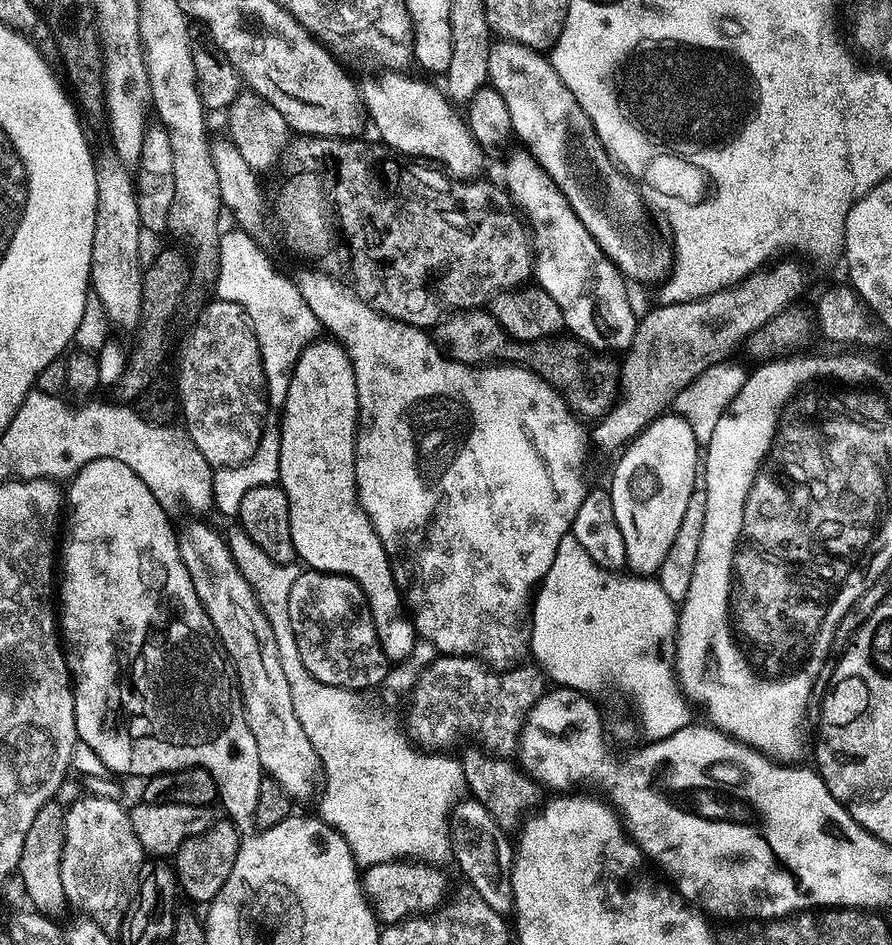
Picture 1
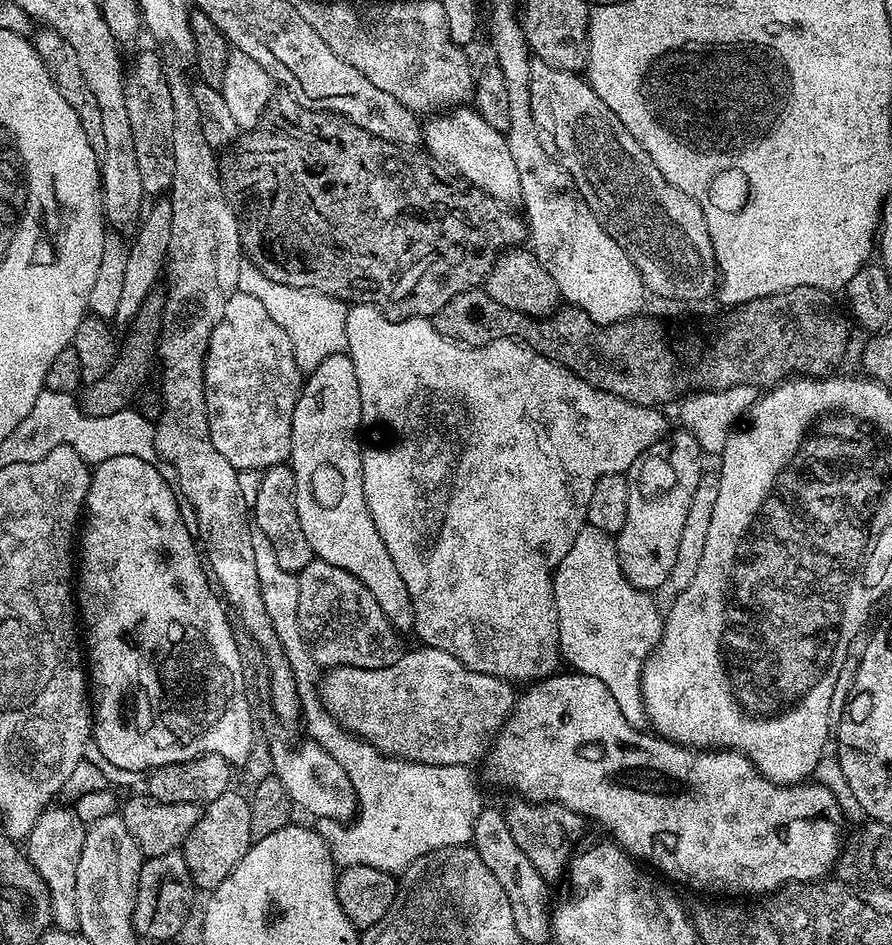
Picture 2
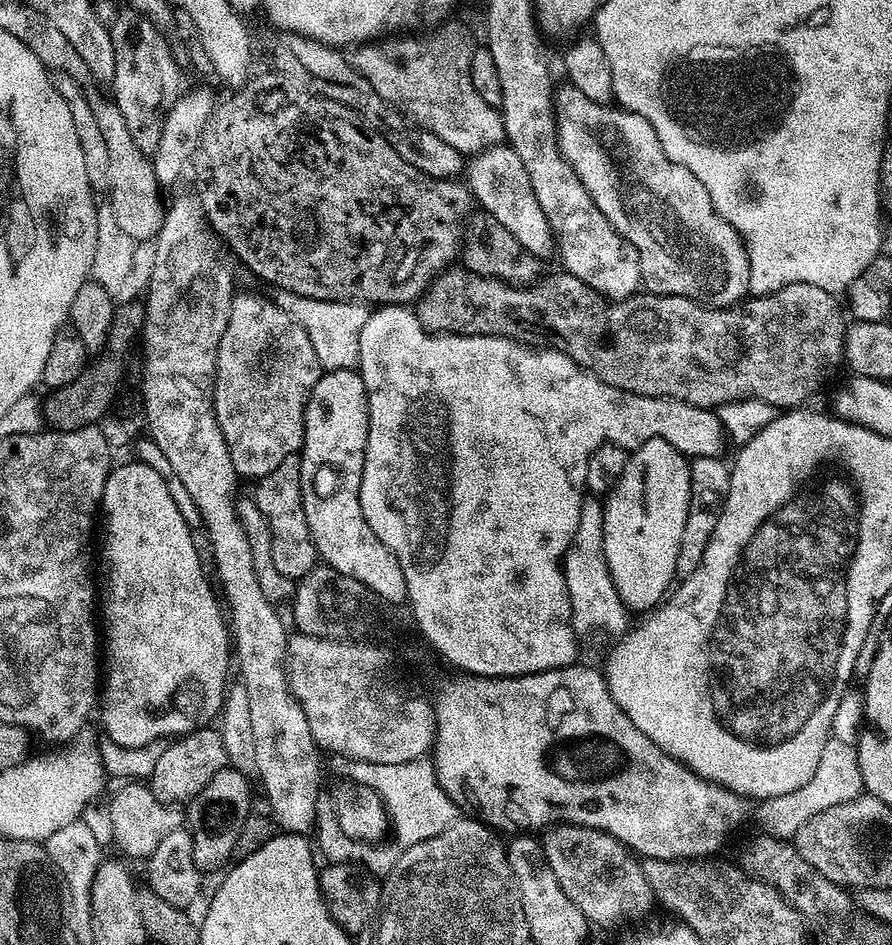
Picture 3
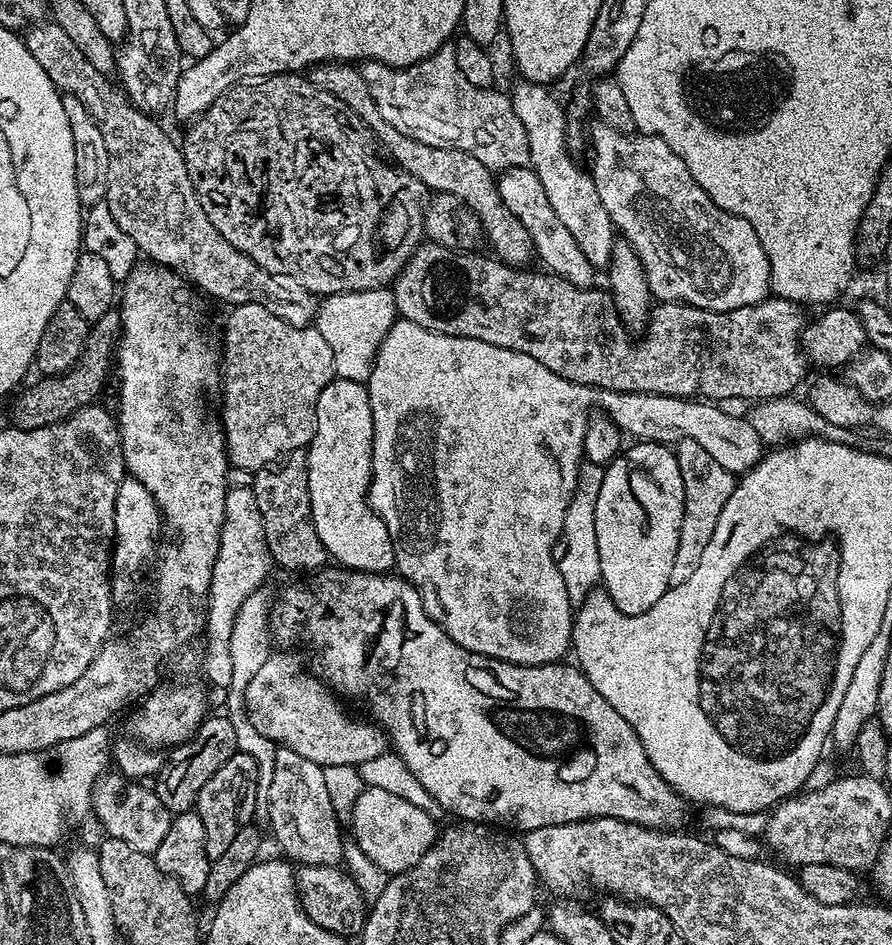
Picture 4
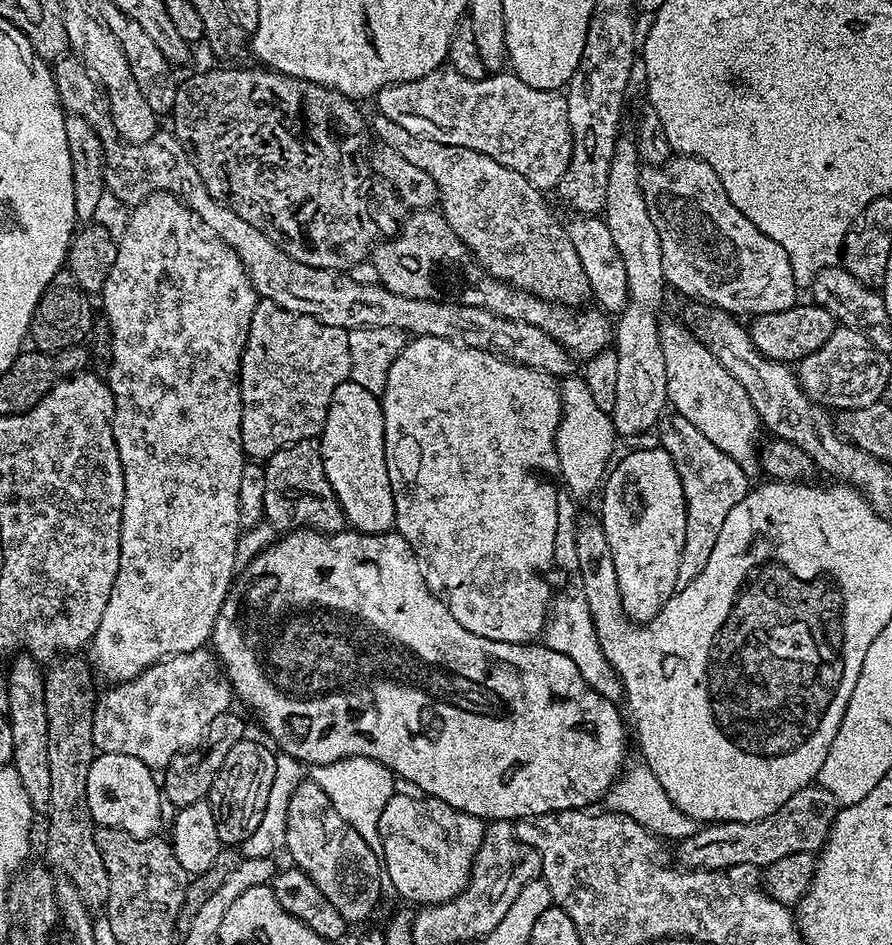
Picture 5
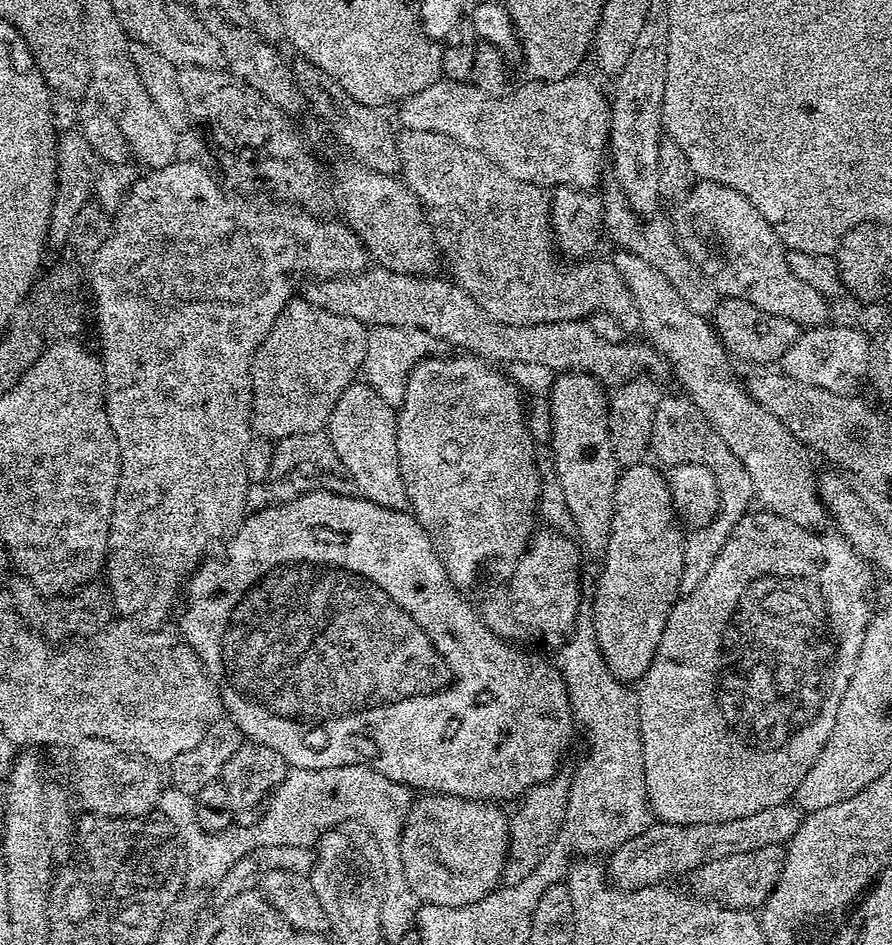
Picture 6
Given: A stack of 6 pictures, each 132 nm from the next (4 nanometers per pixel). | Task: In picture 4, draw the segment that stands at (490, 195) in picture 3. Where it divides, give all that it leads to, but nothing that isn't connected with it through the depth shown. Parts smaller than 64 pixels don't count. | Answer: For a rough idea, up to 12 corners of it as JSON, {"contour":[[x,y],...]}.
{"contour":[[531,167],[498,176],[504,205],[526,226],[553,276],[593,287],[592,263],[554,214]]}

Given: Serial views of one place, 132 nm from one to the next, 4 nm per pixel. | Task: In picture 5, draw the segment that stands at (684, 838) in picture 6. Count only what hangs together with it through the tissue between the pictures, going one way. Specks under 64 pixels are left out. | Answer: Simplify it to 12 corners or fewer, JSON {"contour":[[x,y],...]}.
{"contour":[[798,790],[754,822],[708,822],[675,845],[685,870],[763,870],[819,853],[838,805]]}

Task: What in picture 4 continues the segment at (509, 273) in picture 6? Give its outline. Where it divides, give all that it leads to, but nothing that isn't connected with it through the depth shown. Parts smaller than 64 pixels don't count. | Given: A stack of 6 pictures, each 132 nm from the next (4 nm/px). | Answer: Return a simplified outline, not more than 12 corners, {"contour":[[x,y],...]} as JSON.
{"contour":[[355,63],[306,79],[346,102],[383,151],[433,193],[462,198],[495,259],[527,265],[530,234],[493,169],[457,148],[394,130]]}

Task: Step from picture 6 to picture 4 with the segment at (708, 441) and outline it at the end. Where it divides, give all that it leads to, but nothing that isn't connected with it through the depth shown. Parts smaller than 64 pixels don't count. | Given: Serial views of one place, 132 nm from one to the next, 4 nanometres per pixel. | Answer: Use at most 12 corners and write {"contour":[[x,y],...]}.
{"contour":[[677,440],[684,509],[672,586],[691,578],[737,477]]}

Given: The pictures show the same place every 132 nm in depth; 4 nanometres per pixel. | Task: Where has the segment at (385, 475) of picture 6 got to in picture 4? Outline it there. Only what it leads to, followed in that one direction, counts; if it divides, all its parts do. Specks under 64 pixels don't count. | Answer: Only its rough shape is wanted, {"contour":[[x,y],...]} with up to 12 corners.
{"contour":[[333,378],[306,449],[314,530],[339,567],[391,573],[368,505],[368,389]]}

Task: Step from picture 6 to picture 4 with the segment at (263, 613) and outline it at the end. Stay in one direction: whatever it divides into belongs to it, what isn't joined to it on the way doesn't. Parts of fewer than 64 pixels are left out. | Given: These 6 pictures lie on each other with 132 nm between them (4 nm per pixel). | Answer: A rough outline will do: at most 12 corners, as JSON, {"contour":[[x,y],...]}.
{"contour":[[325,566],[271,635],[441,809],[523,834],[689,801],[568,662],[520,692],[399,574]]}

